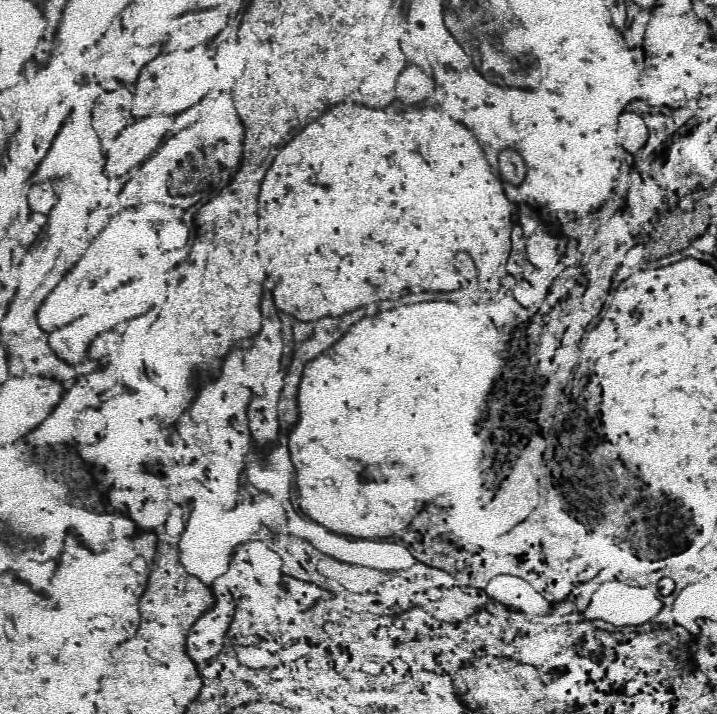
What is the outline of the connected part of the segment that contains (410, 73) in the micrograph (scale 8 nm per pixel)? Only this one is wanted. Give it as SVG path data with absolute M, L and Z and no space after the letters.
M416 66L402 68L402 72L398 74L398 80L396 80L396 96L406 104L414 104L414 102L422 100L426 94L428 94L426 74Z

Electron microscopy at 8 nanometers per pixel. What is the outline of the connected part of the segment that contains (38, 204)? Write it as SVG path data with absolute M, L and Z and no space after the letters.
M40 182L32 188L32 192L28 194L28 204L34 212L38 214L46 214L50 212L50 208L56 204L56 190L54 190L54 182Z

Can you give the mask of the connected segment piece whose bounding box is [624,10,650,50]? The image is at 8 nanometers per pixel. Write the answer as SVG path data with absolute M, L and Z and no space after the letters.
M640 10L632 22L632 26L626 30L626 44L634 50L634 48L640 48L642 46L642 40L646 36L646 24L650 22L650 12L644 12Z

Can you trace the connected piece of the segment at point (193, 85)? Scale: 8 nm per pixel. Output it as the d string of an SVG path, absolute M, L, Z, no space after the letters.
M202 46L180 48L172 54L160 54L148 62L136 82L136 96L132 102L134 116L142 118L148 114L178 114L196 102L200 102L218 82L220 72L216 66L214 52Z

